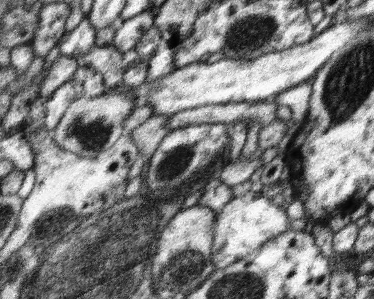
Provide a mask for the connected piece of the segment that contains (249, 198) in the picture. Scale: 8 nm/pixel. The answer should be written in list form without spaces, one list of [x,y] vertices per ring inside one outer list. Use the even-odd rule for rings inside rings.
[[[257,186],[250,189],[241,197],[233,197],[217,211],[217,225],[215,229],[212,260],[217,270],[226,268],[245,258],[246,255],[254,253],[269,242],[289,230],[287,215],[281,209],[281,205],[269,203],[267,197],[258,192]]]

